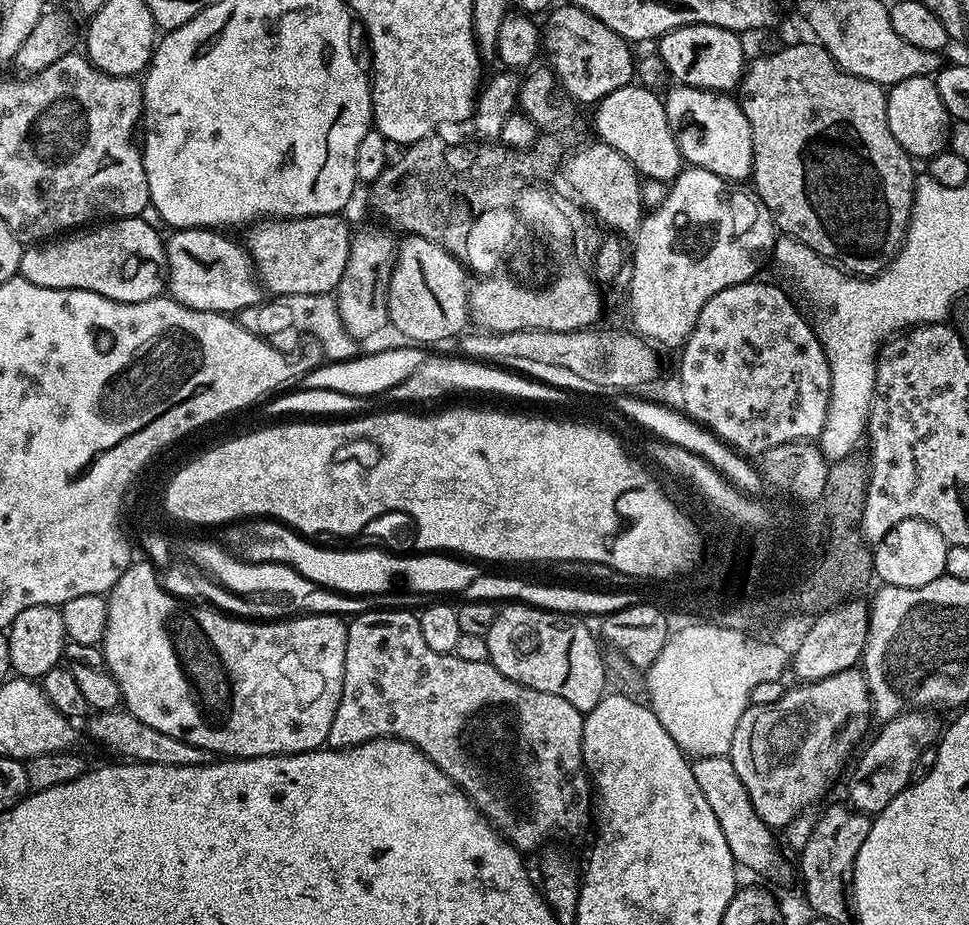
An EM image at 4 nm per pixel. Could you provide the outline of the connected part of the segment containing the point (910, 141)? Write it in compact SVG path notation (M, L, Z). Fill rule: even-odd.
M933 77L906 78L891 85L887 93L886 118L890 122L890 134L898 138L898 146L902 146L913 158L931 158L947 149L950 117L946 106L942 106L942 97Z

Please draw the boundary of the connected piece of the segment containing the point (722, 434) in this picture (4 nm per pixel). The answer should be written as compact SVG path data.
M760 278L718 290L682 345L680 356L680 400L685 416L708 428L736 452L760 458L774 446L812 442L826 422L830 402L830 366L816 337L816 329L800 317L792 300L780 288L763 284Z

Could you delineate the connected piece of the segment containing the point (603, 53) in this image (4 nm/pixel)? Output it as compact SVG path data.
M568 2L561 8L553 7L546 17L548 25L545 23L542 28L542 52L545 57L548 55L547 67L552 69L552 73L560 81L564 93L577 105L595 106L602 98L606 98L606 94L614 94L614 90L622 90L622 86L633 83L637 62L637 57L632 56L633 45L618 34L614 34L614 30L610 30L606 22L598 22L594 14L582 10L574 2Z

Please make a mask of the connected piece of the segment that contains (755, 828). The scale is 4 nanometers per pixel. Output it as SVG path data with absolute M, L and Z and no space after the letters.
M701 756L691 761L694 782L698 782L698 790L706 794L706 802L710 802L710 810L714 810L714 818L718 818L718 826L722 826L722 834L726 834L726 846L730 846L730 854L741 869L749 868L752 872L769 872L772 876L784 876L788 868L780 864L780 852L776 849L773 829L769 828L754 810L750 798L746 794L746 786L742 786L742 778L738 778L738 770L734 770L734 762L728 756Z

